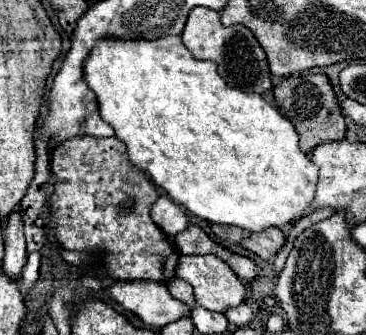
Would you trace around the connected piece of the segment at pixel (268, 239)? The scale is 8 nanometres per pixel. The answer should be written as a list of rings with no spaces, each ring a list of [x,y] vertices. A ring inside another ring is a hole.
[[[267,229],[261,233],[253,233],[249,239],[243,239],[241,247],[245,247],[251,253],[255,253],[257,257],[269,261],[281,251],[285,241],[287,241],[287,237],[283,235],[281,229]]]

